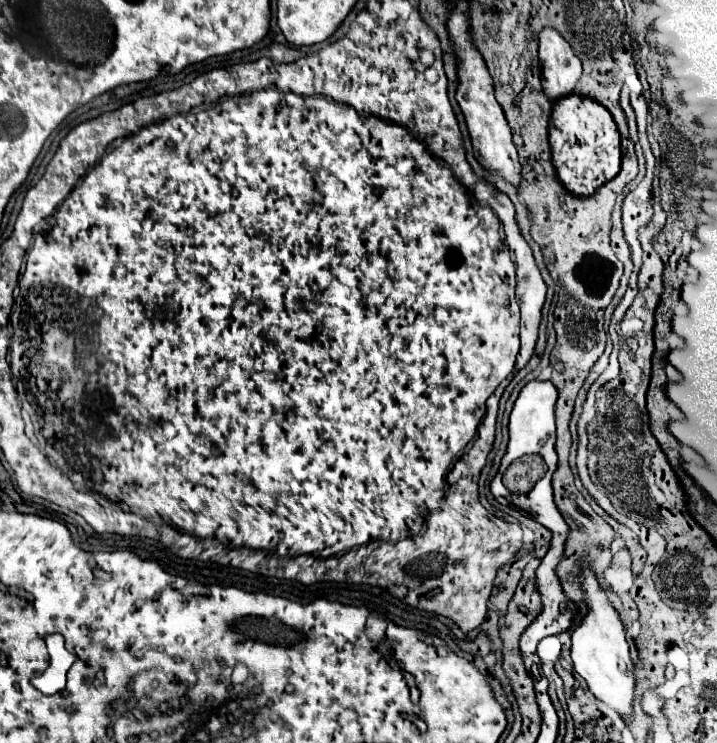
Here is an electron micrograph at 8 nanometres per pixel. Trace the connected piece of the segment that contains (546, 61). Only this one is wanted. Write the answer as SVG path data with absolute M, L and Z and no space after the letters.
M544 28L538 34L538 58L542 68L542 88L550 100L572 94L580 76L582 64L572 46L554 28Z

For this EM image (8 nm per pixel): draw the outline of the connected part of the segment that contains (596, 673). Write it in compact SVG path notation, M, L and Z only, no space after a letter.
M590 568L582 572L582 588L586 590L588 614L582 622L572 630L572 662L576 672L586 680L590 692L598 698L602 712L606 712L612 720L630 720L634 716L632 702L636 696L636 678L634 678L634 664L630 658L628 642L624 638L624 626L606 600L604 592L598 588L596 576Z

